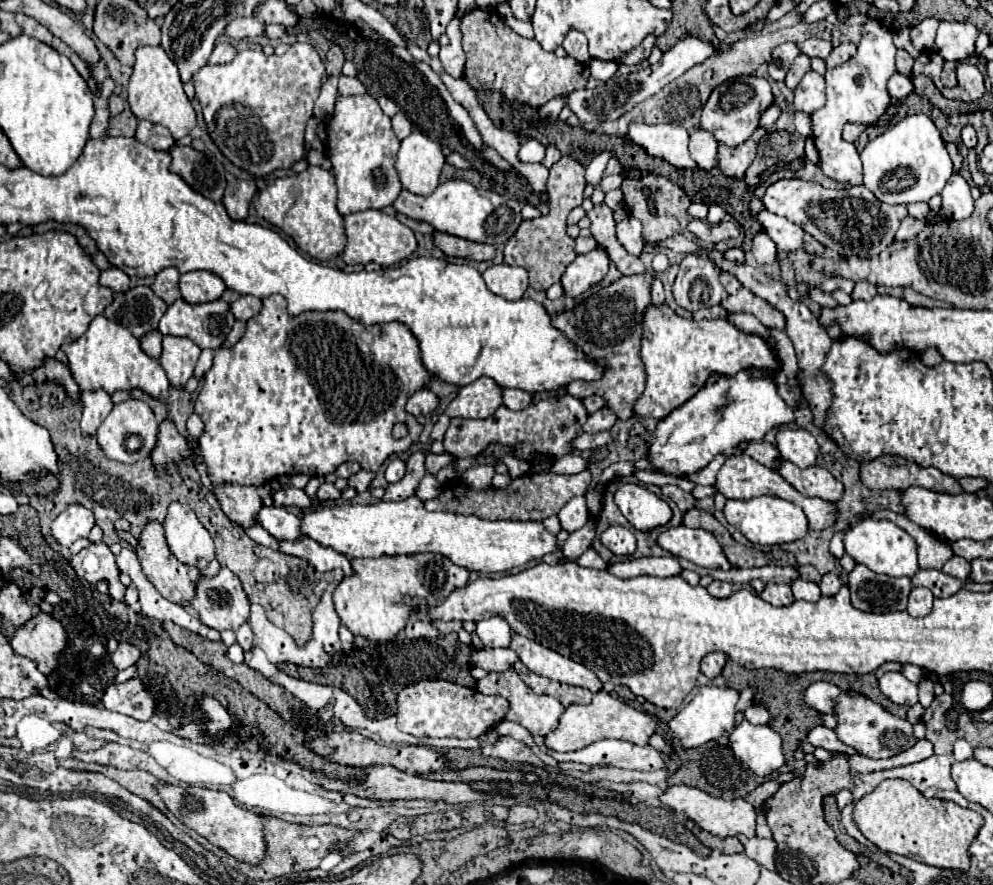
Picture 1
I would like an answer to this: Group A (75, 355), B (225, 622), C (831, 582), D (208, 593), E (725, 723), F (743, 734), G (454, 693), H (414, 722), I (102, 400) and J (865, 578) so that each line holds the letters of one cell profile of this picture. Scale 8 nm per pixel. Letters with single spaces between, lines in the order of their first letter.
A
B D
C
E
F
G H
I
J

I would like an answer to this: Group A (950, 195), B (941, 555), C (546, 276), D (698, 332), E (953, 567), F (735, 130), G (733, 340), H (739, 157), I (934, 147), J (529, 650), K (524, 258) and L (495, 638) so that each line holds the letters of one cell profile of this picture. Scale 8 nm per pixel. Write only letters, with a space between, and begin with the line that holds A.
A
B
C K
D G
E
F
H
I
J
L

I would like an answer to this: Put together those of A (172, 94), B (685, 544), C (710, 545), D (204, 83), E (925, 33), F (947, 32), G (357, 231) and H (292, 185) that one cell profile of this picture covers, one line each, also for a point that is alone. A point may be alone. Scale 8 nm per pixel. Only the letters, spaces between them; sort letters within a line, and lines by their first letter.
A
B C
D
E
F
G
H

